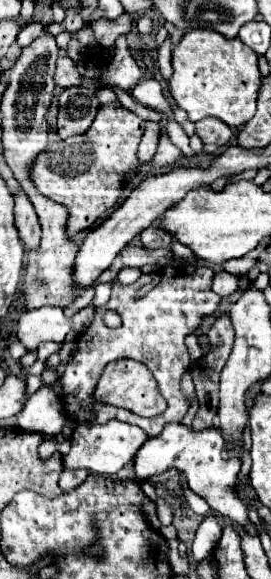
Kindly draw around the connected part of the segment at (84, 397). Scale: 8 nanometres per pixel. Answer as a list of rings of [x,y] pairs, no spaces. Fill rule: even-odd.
[[[197,267],[193,273],[177,273],[173,277],[163,277],[157,285],[153,285],[153,289],[145,297],[137,297],[137,291],[143,287],[143,275],[139,281],[135,281],[133,285],[127,285],[127,287],[113,283],[111,299],[107,301],[107,305],[97,309],[95,321],[91,323],[91,327],[77,337],[77,353],[75,353],[73,361],[65,367],[65,373],[61,377],[65,413],[71,417],[75,413],[81,413],[81,417],[83,417],[83,409],[93,407],[91,395],[94,393],[103,367],[113,359],[129,357],[129,359],[141,361],[149,367],[149,371],[157,379],[159,393],[167,401],[167,409],[161,415],[147,419],[147,417],[139,417],[133,411],[127,411],[123,407],[115,407],[115,405],[99,407],[97,405],[97,407],[93,407],[95,415],[97,415],[97,423],[107,423],[109,419],[117,419],[117,421],[139,425],[149,437],[155,437],[161,433],[165,423],[181,421],[187,413],[189,403],[181,395],[179,379],[181,379],[183,371],[191,365],[183,337],[187,333],[191,333],[195,327],[199,327],[201,317],[205,313],[215,313],[219,309],[221,297],[211,291],[213,275],[215,275],[213,269]],[[105,309],[113,309],[121,317],[123,325],[115,327],[115,329],[107,327],[103,323]]]

